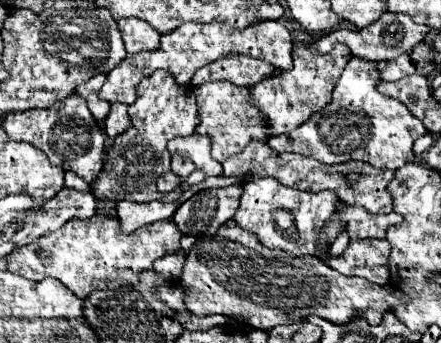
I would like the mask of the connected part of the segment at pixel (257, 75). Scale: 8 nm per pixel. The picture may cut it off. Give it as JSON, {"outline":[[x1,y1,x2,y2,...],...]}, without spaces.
{"outline":[[231,55,197,71,191,79,191,85,197,87,199,83,207,81,231,81,239,87,253,87,255,83,259,83,265,77,271,77,273,73,275,69,271,69,271,65,263,61,257,61,253,57]]}

